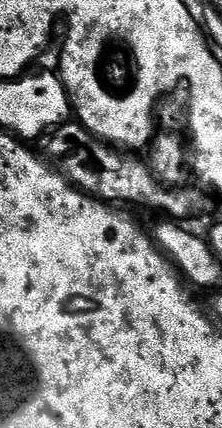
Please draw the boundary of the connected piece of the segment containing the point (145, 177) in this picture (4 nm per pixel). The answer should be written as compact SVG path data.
M65 122L58 128L52 129L47 137L49 161L57 165L64 164L63 171L67 179L84 195L93 197L101 202L121 200L124 204L149 204L152 208L161 208L169 212L171 219L194 216L206 208L206 200L199 189L189 188L165 190L155 180L149 165L142 159L135 160L135 155L125 154L115 147L109 146L103 140L98 140L78 122Z

